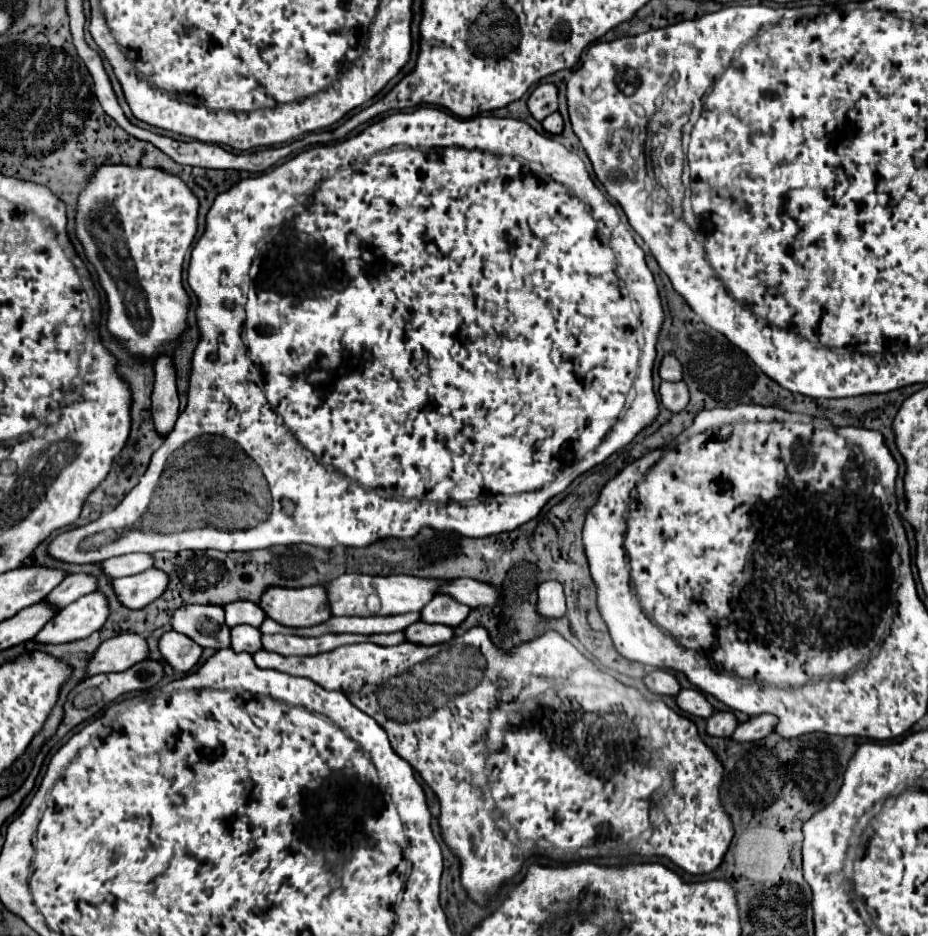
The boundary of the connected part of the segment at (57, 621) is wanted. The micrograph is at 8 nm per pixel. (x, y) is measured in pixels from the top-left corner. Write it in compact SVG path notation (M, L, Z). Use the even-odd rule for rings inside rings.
M102 591L80 597L78 601L64 607L52 621L44 625L36 641L40 643L70 643L76 639L90 637L108 619L108 597Z

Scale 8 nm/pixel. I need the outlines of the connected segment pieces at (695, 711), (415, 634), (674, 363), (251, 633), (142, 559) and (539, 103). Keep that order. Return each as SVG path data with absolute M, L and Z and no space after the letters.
M682 689L676 697L676 703L682 711L686 711L690 715L696 715L696 717L708 719L714 713L714 707L708 703L704 693L698 691L698 689Z
M416 621L410 627L406 627L406 639L412 643L426 643L426 645L436 645L436 643L444 643L450 641L454 637L454 629L448 625L440 625L440 623L424 623L424 621Z
M666 355L660 365L662 381L682 381L682 363L674 355Z
M238 625L232 629L232 649L242 653L256 653L262 649L262 633L258 627L250 625Z
M126 553L126 555L118 555L112 559L106 559L102 563L104 573L118 579L118 577L126 577L126 575L136 575L142 573L146 569L154 567L154 557L148 553Z
M554 83L538 85L528 99L528 109L538 121L544 121L544 117L558 111L558 87Z

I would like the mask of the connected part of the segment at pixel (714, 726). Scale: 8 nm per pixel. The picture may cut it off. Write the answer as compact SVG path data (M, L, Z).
M718 711L708 719L706 731L716 737L730 737L738 727L738 719L732 711Z

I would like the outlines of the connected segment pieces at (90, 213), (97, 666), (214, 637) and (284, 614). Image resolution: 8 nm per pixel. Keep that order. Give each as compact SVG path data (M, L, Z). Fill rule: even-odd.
M106 165L100 167L94 177L90 179L90 183L84 187L82 195L80 195L80 203L78 203L78 215L76 215L76 235L80 239L80 243L86 249L86 257L90 259L90 263L96 267L98 275L100 275L100 283L102 289L106 291L108 297L108 305L110 305L110 313L108 313L108 331L118 337L124 339L128 343L128 349L140 357L158 357L160 353L166 355L174 355L174 341L180 337L180 333L186 329L186 311L188 311L188 295L182 287L182 261L184 255L190 247L190 243L194 241L196 235L196 217L198 217L198 199L194 199L192 191L174 175L166 173L166 171L158 171L158 169L132 169L126 165Z
M122 633L98 647L94 659L90 661L90 675L98 673L112 673L112 671L126 671L148 657L148 643L142 635L136 633Z
M186 605L172 617L172 629L188 635L202 647L226 649L230 647L230 627L224 621L220 605Z
M324 585L286 589L270 587L260 599L268 617L288 627L310 627L332 617Z

